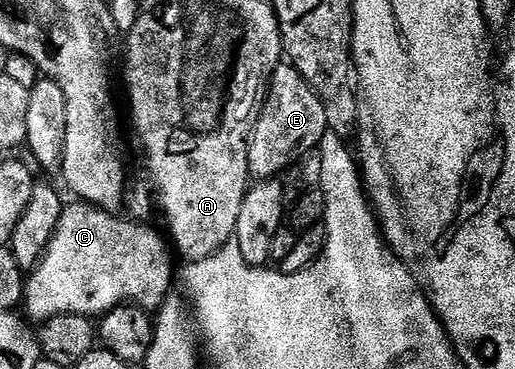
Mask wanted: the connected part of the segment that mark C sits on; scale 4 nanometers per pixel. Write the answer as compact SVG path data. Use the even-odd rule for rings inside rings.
M73 202L70 208L69 205L62 207L57 228L50 236L49 243L44 245L44 255L25 280L23 308L26 308L36 322L44 322L67 313L97 318L112 308L120 308L122 304L131 304L146 310L161 307L175 279L174 257L171 255L170 245L156 227L144 222L134 222L129 218L124 219L120 220L112 211L94 208L84 202Z

